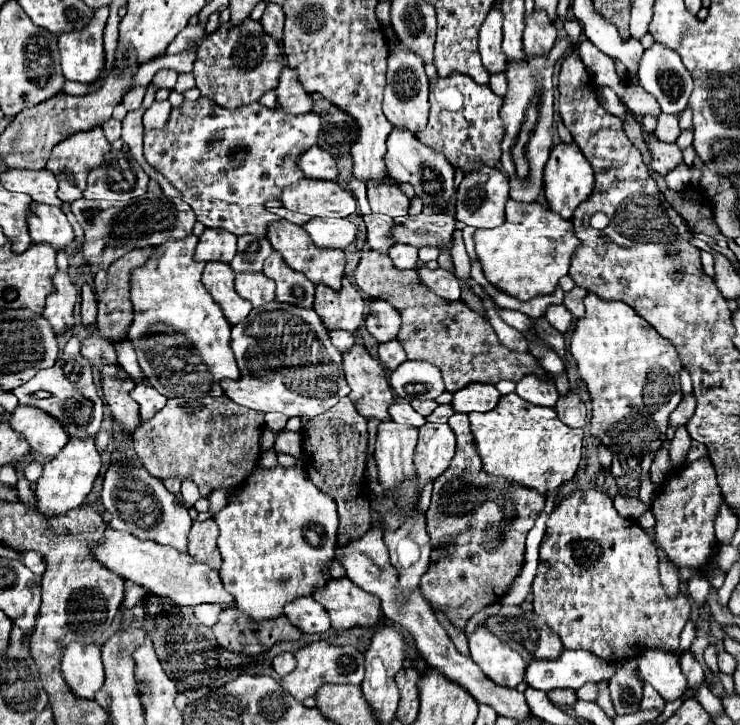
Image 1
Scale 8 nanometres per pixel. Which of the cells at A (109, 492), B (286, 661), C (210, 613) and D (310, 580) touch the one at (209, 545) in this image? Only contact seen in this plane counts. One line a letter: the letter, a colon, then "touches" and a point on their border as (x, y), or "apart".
A: touches (188, 535)
B: apart
C: apart
D: touches (216, 543)

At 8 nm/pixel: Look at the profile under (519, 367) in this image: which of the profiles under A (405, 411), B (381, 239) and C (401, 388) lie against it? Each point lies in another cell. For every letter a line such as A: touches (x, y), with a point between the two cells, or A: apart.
A: apart
B: touches (376, 250)
C: touches (434, 366)

